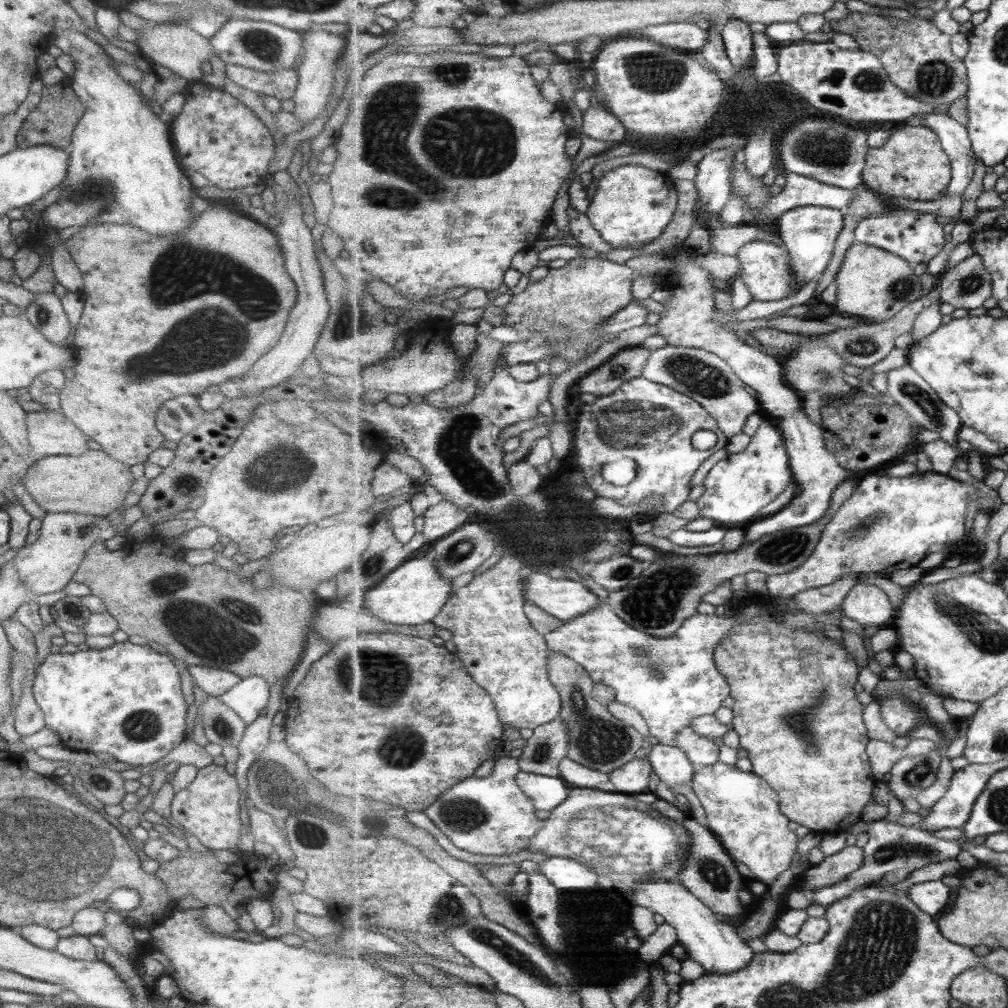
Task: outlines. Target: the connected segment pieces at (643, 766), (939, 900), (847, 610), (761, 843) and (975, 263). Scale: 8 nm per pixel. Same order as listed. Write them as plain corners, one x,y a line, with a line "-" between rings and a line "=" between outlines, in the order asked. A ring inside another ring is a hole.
635,759
625,766
611,772
610,782
615,790
623,794
639,794
649,791
651,784
651,762
648,759
=
941,879
924,883
912,884
908,889
908,896
923,909
923,912
935,916
940,916
941,912
947,908
949,898
951,898
951,888
943,884
=
858,583
843,602
842,615
865,626
887,627
897,618
897,609
879,586
=
719,761
713,766
698,767
691,787
698,794
707,814
710,830
719,837
719,840
722,840
723,847
727,853
734,857
736,862
748,866
753,874
753,880
768,886
779,878
779,874
783,874
791,866
797,853
797,844
800,838
789,828
790,818
783,814
779,793
762,776
753,770
743,772
735,765
=
979,253
940,274
941,302
967,311
981,308
994,296
994,280

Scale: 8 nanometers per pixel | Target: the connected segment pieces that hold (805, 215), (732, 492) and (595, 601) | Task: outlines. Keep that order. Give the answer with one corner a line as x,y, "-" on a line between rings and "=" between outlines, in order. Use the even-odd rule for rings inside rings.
798,206
777,221
777,234
790,252
790,265
796,274
798,290
809,280
819,279
834,255
839,235
845,227
844,212
824,206
=
767,417
744,451
721,459
708,472
703,480
705,492
697,500
699,516
729,524
747,522
749,518
757,516
765,506
769,506
791,484
791,480
794,480
794,472
790,465
790,453
787,450
785,436
779,429
779,421
=
534,572
525,581
525,596
527,602
533,602
535,606
564,621
593,612
602,602
581,582
564,577
555,579

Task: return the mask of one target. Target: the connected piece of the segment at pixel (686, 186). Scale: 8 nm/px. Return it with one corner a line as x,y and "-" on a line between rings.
675,178
673,183
679,194
677,210
675,210
671,222
665,226
661,236
641,247
642,255
660,253
672,246
680,245
691,232
698,197
695,181

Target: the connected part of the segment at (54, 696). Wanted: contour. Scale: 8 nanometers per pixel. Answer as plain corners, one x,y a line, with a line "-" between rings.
115,642
109,648
89,648
88,650
77,650
73,653
49,653
43,659
43,663
36,670
36,675
32,680
32,694
41,710
44,718
45,727
51,729
55,734
61,737
61,744
73,750
83,750
92,753
105,752
111,754
114,761
126,762
130,766
142,766
153,764
161,760
170,750
173,750
184,739
186,722
186,704
179,687
178,668
173,665
173,661
167,655
152,650
148,645
137,646
131,642

